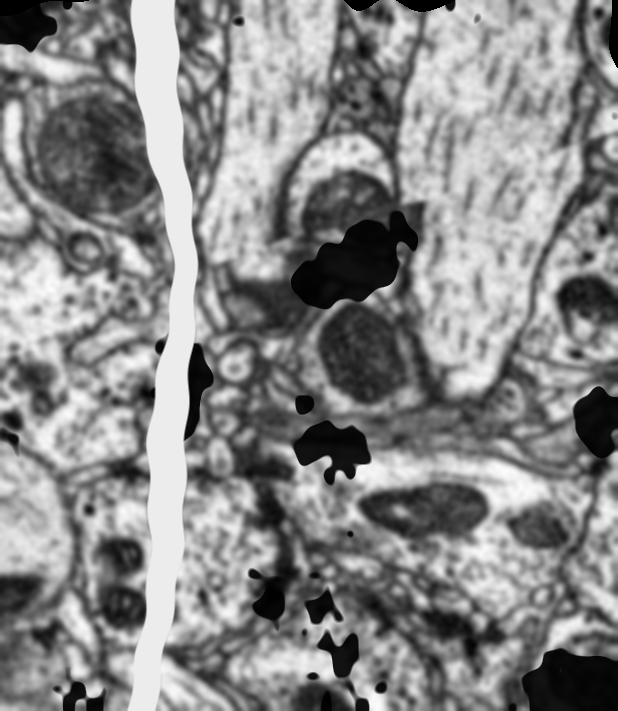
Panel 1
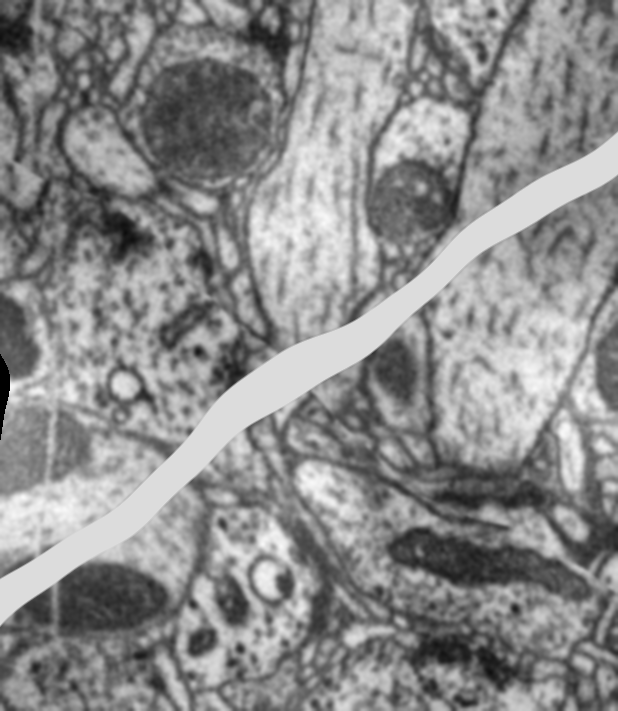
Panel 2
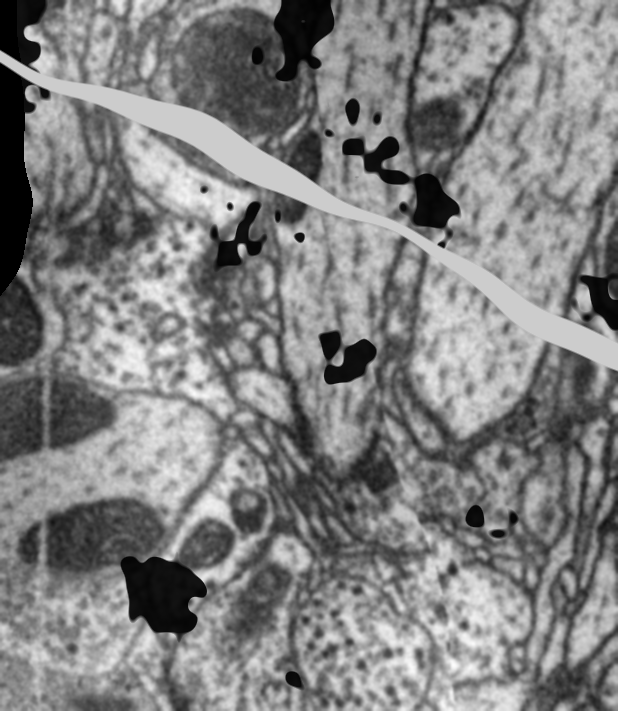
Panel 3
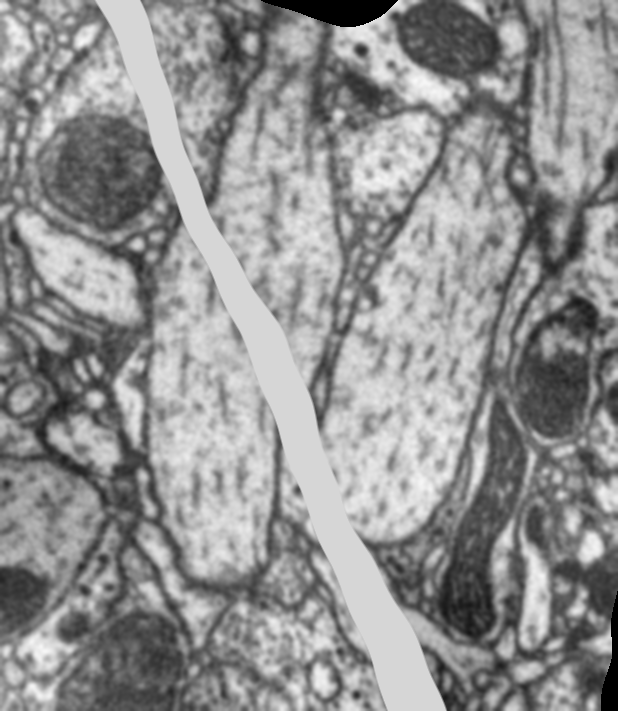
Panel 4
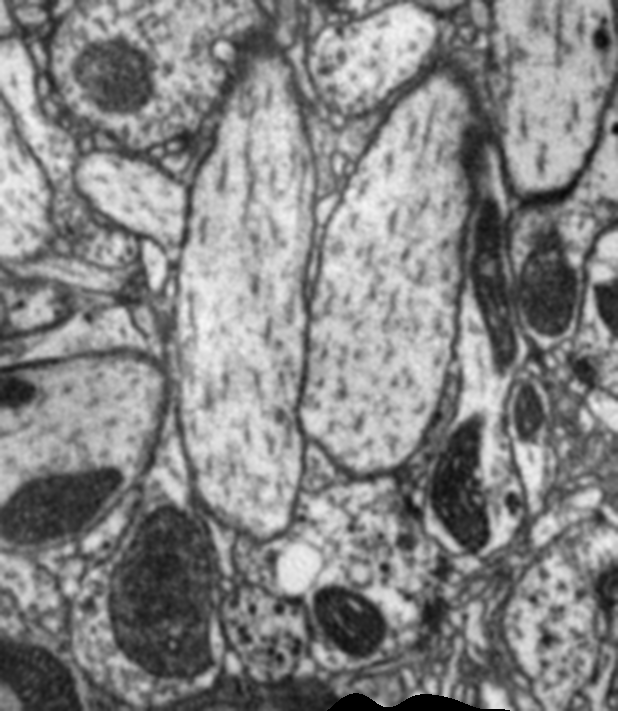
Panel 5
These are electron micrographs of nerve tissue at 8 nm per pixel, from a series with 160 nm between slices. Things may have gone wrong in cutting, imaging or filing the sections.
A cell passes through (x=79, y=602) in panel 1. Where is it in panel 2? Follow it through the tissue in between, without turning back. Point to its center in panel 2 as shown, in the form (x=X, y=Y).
(x=164, y=659)

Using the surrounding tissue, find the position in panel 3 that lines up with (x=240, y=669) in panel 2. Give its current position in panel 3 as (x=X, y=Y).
(x=218, y=589)

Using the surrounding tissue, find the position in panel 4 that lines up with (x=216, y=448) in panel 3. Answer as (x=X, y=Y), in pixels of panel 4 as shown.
(x=84, y=522)

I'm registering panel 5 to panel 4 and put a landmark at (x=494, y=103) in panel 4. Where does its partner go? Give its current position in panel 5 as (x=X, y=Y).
(x=473, y=4)

